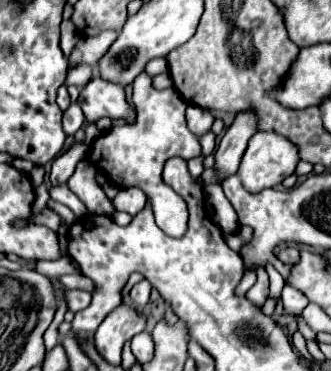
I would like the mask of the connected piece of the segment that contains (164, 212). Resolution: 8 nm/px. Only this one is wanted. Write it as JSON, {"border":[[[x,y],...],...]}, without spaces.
{"border":[[[140,73],[132,87],[132,101],[136,106],[138,121],[134,125],[116,125],[108,133],[100,135],[90,147],[90,163],[96,169],[104,169],[108,179],[116,185],[140,187],[146,191],[158,227],[170,237],[182,237],[188,229],[186,201],[176,195],[172,187],[164,187],[162,167],[170,157],[200,157],[200,143],[186,127],[184,111],[188,103],[180,97],[180,93],[176,93],[174,87],[162,91],[154,89],[148,73]]]}

